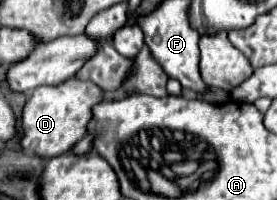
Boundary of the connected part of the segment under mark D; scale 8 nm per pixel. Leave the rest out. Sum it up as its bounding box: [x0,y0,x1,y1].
[23,77,103,157]

